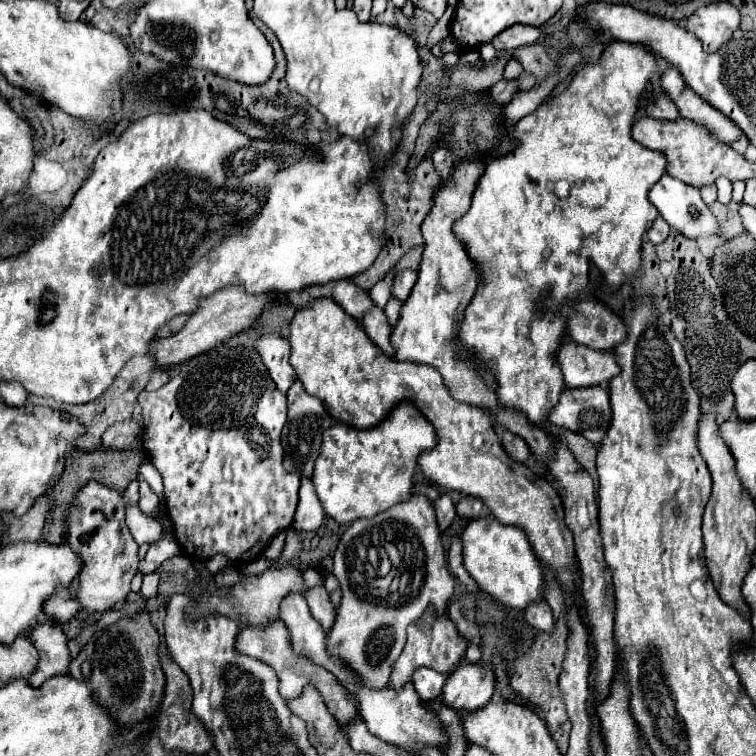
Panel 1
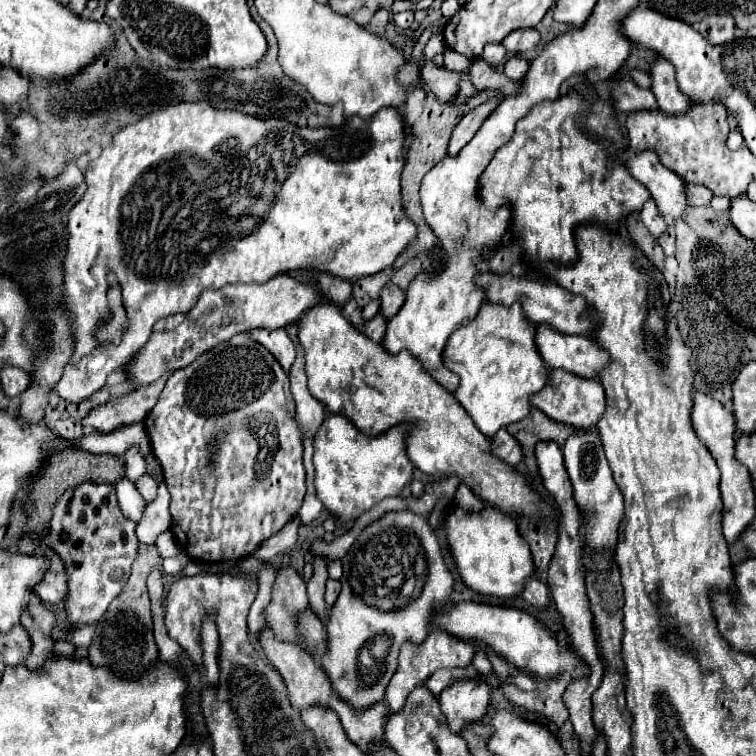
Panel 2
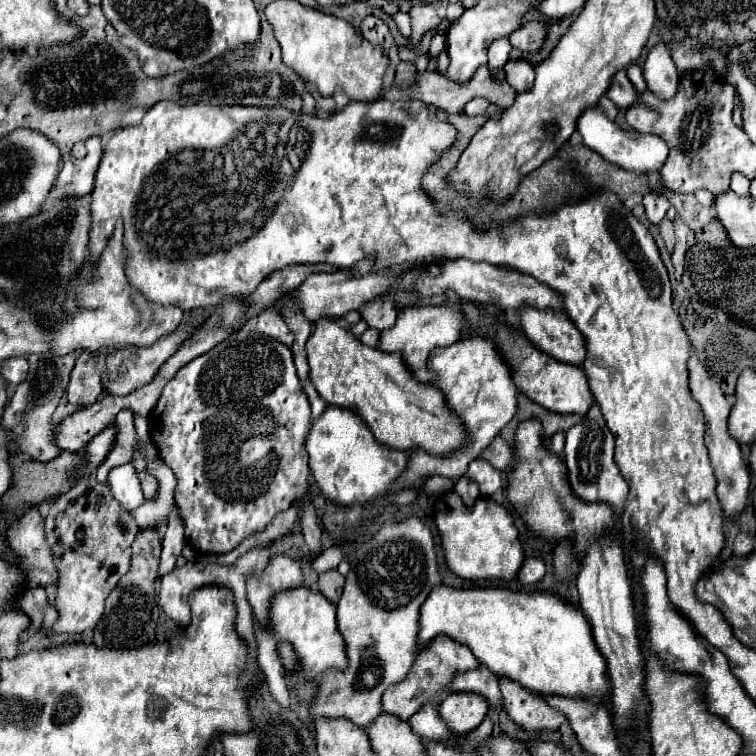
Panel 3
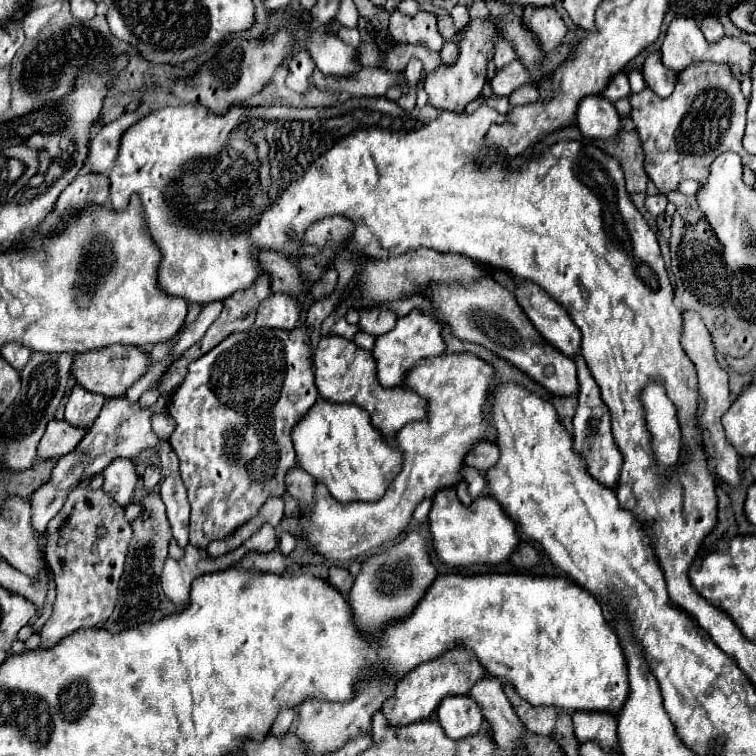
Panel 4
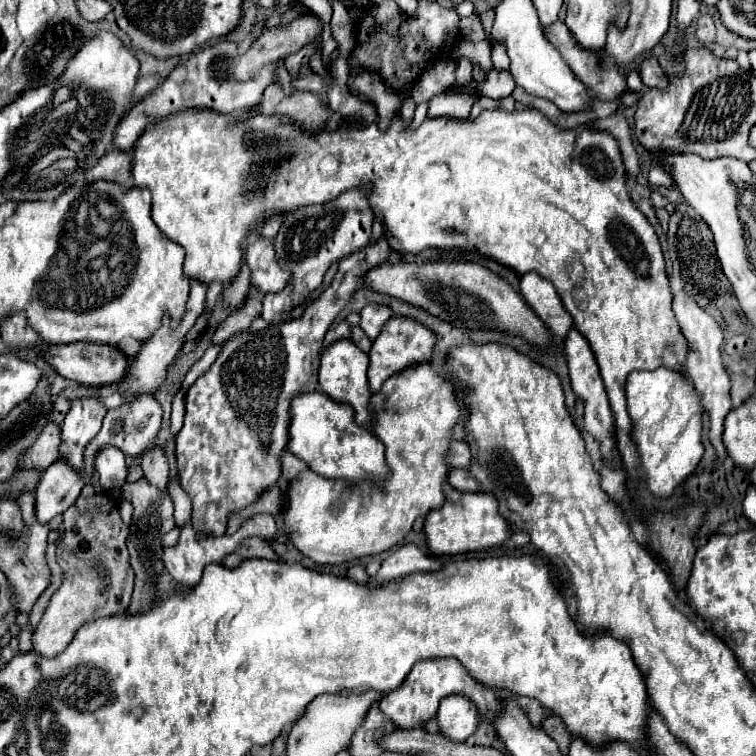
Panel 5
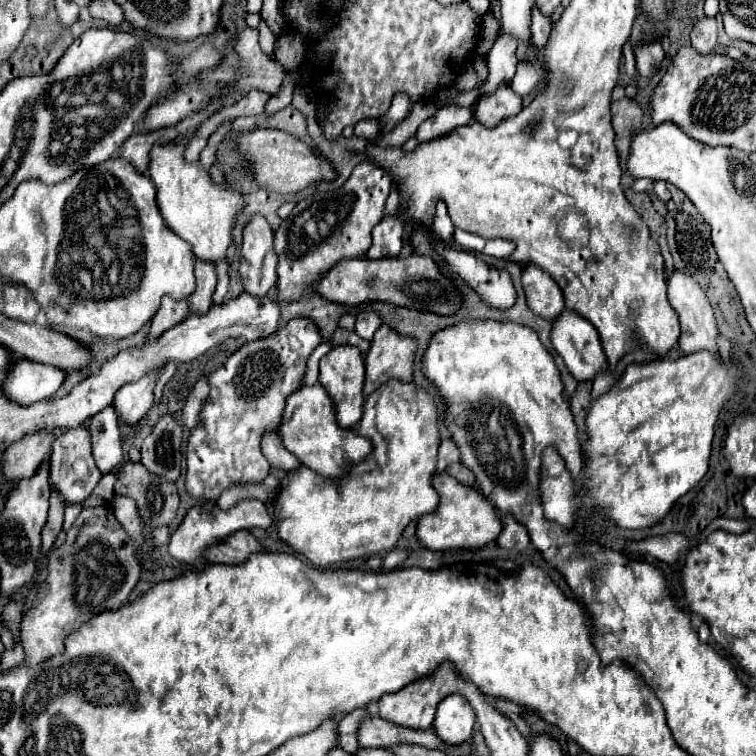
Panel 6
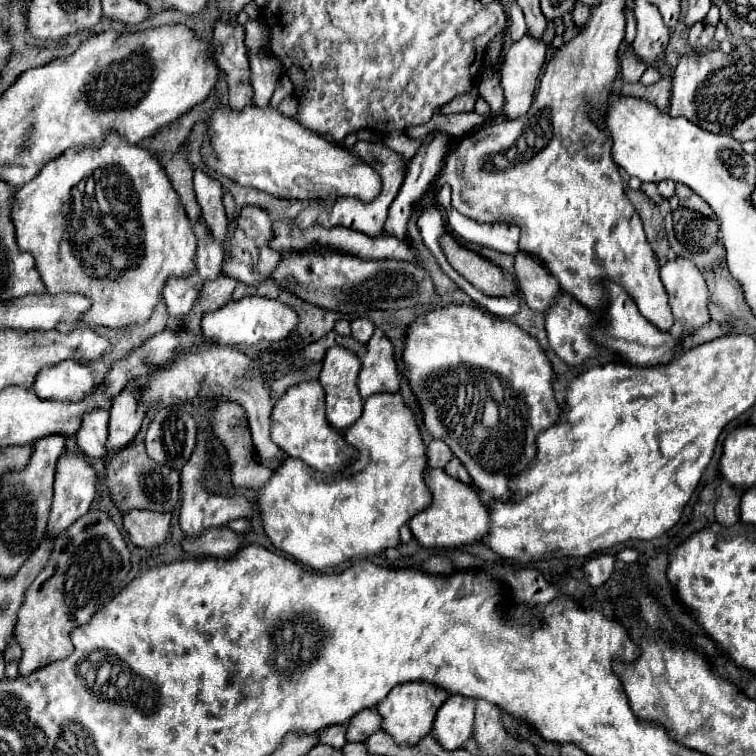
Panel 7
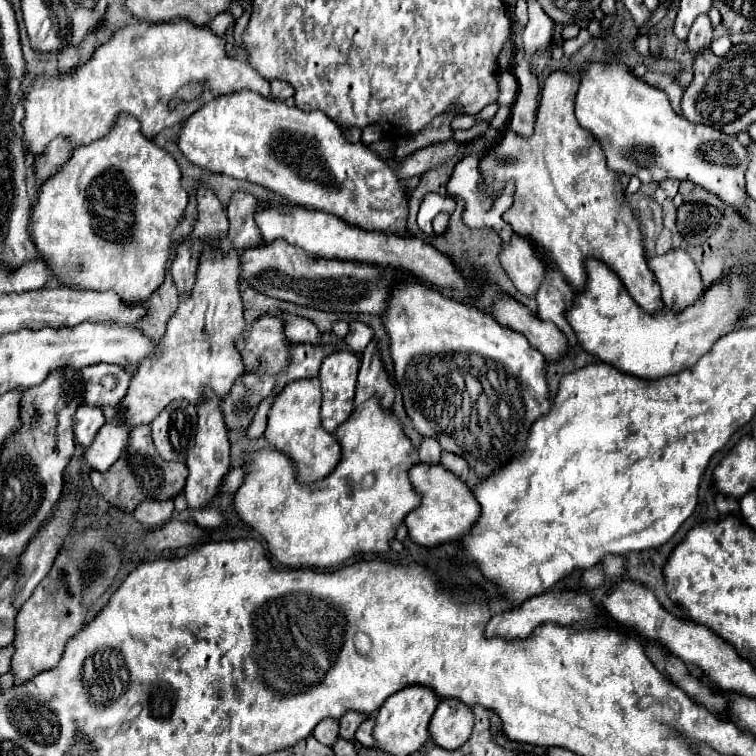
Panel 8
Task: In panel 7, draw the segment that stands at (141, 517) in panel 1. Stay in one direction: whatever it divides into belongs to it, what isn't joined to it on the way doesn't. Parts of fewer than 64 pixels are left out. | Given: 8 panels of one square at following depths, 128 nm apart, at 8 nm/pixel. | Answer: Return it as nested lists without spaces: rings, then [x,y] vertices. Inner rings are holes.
[[[94,410],[90,416],[82,418],[82,426],[76,434],[78,448],[94,460],[108,460],[110,452],[106,448],[108,440],[108,410]]]

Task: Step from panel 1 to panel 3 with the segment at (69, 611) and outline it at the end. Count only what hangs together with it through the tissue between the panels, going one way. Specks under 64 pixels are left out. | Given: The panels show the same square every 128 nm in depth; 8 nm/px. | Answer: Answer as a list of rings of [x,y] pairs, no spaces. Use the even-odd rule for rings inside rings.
[[[38,510],[26,512],[8,528],[10,548],[28,566],[28,586],[54,586],[58,584],[58,570],[54,554],[46,544],[44,518]]]

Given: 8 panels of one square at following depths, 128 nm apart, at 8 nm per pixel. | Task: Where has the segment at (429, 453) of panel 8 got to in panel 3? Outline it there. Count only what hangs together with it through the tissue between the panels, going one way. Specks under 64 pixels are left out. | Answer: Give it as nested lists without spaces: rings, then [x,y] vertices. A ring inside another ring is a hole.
[[[500,436],[494,438],[494,442],[480,454],[484,460],[488,460],[496,470],[506,472],[510,470],[512,462],[514,462],[514,450],[508,446],[508,442]]]

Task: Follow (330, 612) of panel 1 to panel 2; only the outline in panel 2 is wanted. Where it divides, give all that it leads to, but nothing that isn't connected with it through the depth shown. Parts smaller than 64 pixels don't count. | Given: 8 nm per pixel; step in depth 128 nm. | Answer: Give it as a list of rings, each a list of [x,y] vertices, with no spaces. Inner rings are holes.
[[[314,556],[314,576],[308,582],[308,598],[310,598],[310,610],[314,610],[314,614],[318,614],[318,618],[322,618],[322,622],[328,620],[328,606],[324,602],[324,588],[326,588],[326,580],[328,580],[328,572],[326,572],[326,564],[322,560],[322,556]]]

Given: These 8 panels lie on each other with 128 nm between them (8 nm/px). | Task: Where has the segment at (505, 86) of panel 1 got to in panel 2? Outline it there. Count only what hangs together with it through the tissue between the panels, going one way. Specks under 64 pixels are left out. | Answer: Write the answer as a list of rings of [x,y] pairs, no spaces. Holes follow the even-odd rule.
[[[490,98],[486,100],[484,104],[480,104],[478,108],[474,108],[472,112],[468,112],[452,130],[452,136],[450,136],[450,144],[448,144],[448,154],[456,156],[468,142],[470,138],[476,134],[476,130],[480,128],[480,124],[492,114],[492,110],[498,106],[500,98]]]

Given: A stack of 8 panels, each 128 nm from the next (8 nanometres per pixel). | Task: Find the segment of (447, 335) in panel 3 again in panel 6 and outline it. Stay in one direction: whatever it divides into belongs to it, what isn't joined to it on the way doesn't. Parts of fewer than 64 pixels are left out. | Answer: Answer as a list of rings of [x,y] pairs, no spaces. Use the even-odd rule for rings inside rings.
[[[382,324],[372,338],[372,348],[366,358],[364,396],[372,394],[390,378],[398,378],[402,382],[412,380],[414,354],[416,340],[412,336],[398,334],[388,324]]]

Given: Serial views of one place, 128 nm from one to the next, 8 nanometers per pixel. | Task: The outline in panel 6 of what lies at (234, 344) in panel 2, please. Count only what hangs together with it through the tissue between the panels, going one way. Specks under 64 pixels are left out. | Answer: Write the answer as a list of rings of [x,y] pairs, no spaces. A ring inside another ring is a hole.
[[[398,214],[384,218],[372,230],[372,246],[366,252],[366,258],[394,258],[402,248],[402,238],[406,232],[406,224],[398,218]],[[294,318],[286,326],[278,328],[276,334],[272,336],[246,342],[214,374],[208,376],[210,394],[200,410],[196,428],[190,430],[186,444],[186,492],[192,498],[216,504],[216,500],[224,490],[238,484],[244,486],[260,484],[270,474],[272,466],[260,450],[262,436],[266,432],[278,432],[282,422],[284,402],[292,392],[302,388],[306,376],[306,360],[320,342],[322,342],[320,330],[318,326],[314,326],[314,322],[310,322],[308,318]]]

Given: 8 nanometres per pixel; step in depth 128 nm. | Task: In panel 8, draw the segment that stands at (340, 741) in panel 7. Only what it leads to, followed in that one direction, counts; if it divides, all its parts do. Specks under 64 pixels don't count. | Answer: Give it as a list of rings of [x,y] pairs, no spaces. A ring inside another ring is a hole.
[[[322,720],[322,722],[314,728],[312,736],[314,736],[318,742],[326,744],[326,746],[334,746],[336,740],[338,740],[338,720]]]

